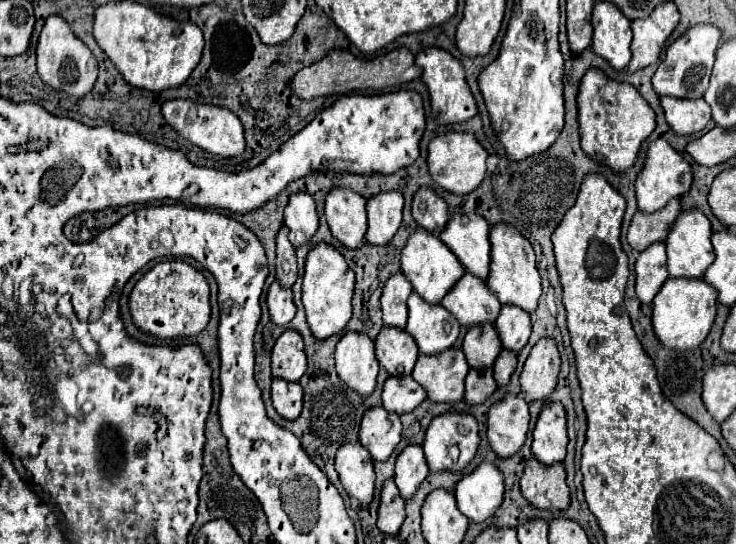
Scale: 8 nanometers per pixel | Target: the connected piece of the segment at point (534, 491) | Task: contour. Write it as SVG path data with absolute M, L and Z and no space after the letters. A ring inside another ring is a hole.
M530 458L520 478L520 490L530 506L540 510L554 512L570 506L570 490L566 486L566 472L562 464L542 466Z

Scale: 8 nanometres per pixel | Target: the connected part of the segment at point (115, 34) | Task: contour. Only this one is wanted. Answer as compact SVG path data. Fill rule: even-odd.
M108 2L100 6L94 18L94 38L130 86L150 92L182 86L204 50L204 38L196 24L176 22L136 2Z

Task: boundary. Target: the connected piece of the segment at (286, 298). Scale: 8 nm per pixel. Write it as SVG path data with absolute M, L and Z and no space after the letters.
M272 282L266 302L270 310L270 320L276 326L286 326L296 314L296 306L292 302L292 290L282 288L278 282Z

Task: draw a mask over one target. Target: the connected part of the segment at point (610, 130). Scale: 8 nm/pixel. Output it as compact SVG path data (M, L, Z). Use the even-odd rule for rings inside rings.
M588 70L578 92L578 120L582 150L598 162L604 162L614 172L626 172L640 156L642 142L654 132L656 120L650 104L636 92L634 86L614 82L600 70Z

